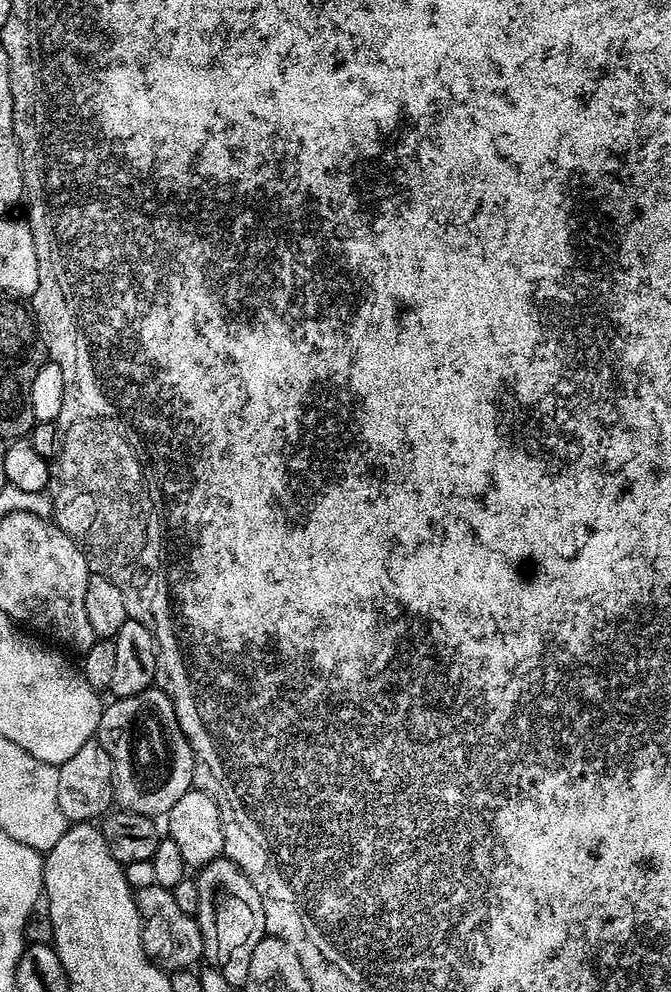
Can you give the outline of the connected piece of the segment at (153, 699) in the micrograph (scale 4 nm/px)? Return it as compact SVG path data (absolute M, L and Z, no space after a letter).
M150 687L136 696L121 696L103 709L96 736L100 745L110 754L114 777L114 800L125 812L137 812L153 818L167 817L168 811L193 787L192 773L196 771L196 758L184 736L176 717L171 698L158 687Z

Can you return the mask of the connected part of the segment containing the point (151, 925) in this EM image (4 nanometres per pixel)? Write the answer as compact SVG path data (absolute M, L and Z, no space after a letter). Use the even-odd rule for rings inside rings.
M159 884L135 889L136 905L142 921L140 933L144 953L152 959L153 964L171 974L191 969L201 963L205 955L202 930L196 924L196 917L186 914L174 902L171 891ZM196 964L196 965L192 965Z

